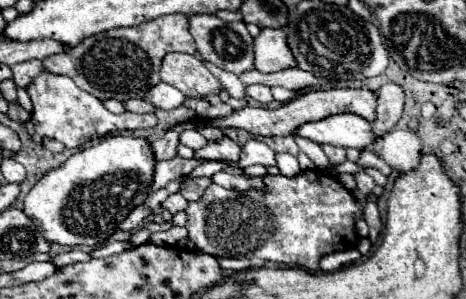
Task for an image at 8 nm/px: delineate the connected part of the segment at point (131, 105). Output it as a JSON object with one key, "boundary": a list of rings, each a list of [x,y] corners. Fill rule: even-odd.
{"boundary":[[[126,100],[124,102],[124,108],[128,112],[136,112],[136,114],[144,114],[144,112],[154,112],[156,108],[144,100]]]}

